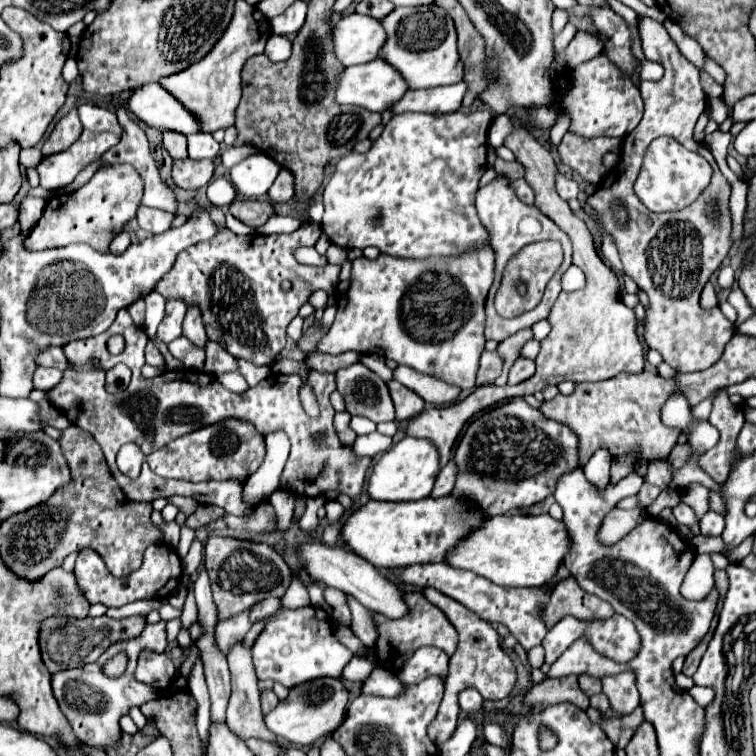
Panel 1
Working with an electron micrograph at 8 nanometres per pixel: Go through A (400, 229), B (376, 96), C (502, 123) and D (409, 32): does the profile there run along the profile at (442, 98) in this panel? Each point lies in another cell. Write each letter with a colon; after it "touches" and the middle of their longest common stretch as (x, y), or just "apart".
A: touches (428, 112)
B: touches (399, 101)
C: apart
D: touches (436, 86)

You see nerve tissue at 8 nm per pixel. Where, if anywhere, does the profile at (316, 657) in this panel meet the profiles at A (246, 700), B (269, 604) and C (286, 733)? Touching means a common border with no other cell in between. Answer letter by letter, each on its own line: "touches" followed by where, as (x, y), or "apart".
A: touches (253, 665)
B: touches (271, 614)
C: touches (304, 682)

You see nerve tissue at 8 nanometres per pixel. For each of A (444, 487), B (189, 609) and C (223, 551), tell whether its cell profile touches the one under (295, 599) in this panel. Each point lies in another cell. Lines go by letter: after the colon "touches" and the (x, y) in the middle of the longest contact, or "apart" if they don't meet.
A: apart
B: apart
C: touches (288, 584)

